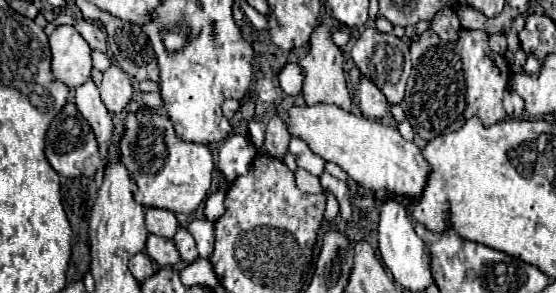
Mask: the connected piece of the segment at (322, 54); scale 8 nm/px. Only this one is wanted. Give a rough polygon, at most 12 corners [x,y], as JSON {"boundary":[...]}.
{"boundary":[[318,24],[304,68],[306,104],[350,110],[342,48]]}

